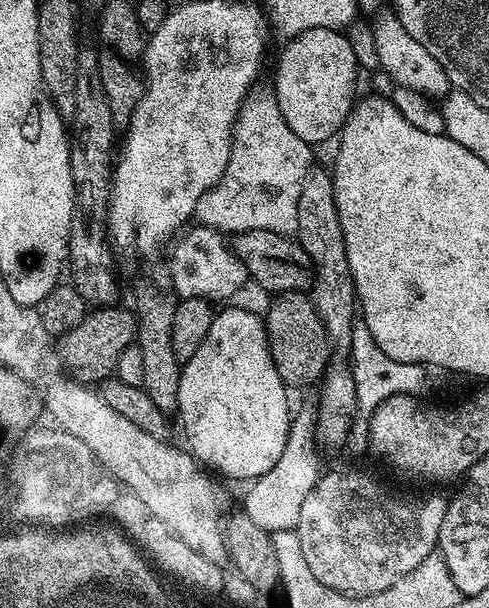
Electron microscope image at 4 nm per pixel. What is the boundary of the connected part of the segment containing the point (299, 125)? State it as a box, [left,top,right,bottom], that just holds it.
[273,27,360,143]

